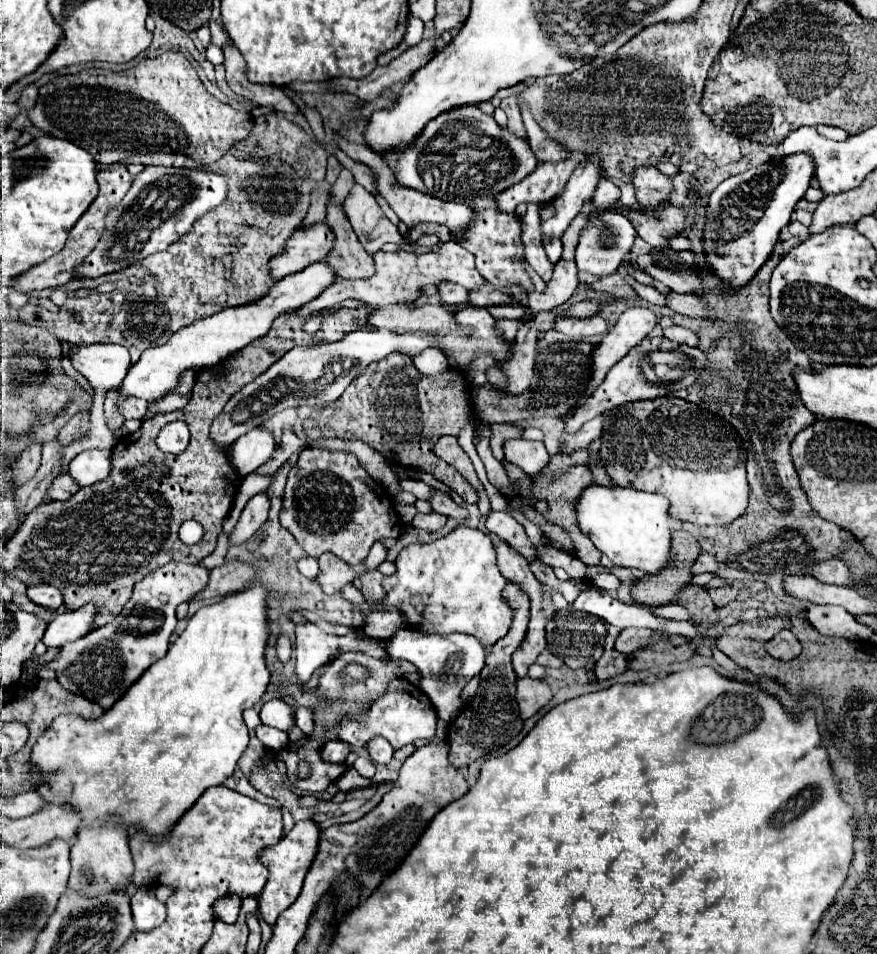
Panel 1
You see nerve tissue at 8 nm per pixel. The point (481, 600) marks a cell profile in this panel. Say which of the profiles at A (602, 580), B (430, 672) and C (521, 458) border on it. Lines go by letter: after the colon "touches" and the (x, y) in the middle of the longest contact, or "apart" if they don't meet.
A: apart
B: touches (448, 634)
C: apart

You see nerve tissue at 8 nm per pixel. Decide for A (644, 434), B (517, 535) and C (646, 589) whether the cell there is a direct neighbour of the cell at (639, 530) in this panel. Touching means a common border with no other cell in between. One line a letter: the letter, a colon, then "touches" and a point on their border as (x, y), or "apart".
A: touches (648, 492)
B: apart
C: touches (668, 557)

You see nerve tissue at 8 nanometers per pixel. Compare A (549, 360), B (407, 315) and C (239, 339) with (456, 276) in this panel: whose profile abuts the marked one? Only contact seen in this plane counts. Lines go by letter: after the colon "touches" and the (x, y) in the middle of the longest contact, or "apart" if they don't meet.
A: apart
B: touches (392, 304)
C: touches (315, 296)

